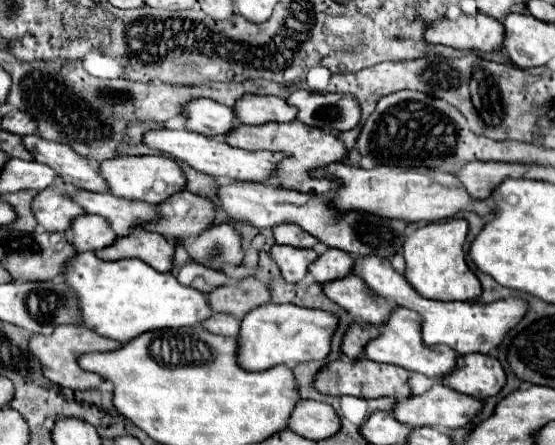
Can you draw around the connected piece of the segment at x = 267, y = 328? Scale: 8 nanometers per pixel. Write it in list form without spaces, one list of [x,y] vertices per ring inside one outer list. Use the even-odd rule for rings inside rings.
[[[264,303],[258,309],[248,311],[240,323],[236,361],[242,369],[264,371],[274,365],[294,367],[302,361],[324,359],[330,351],[330,337],[336,329],[336,323],[336,315],[320,309]]]

